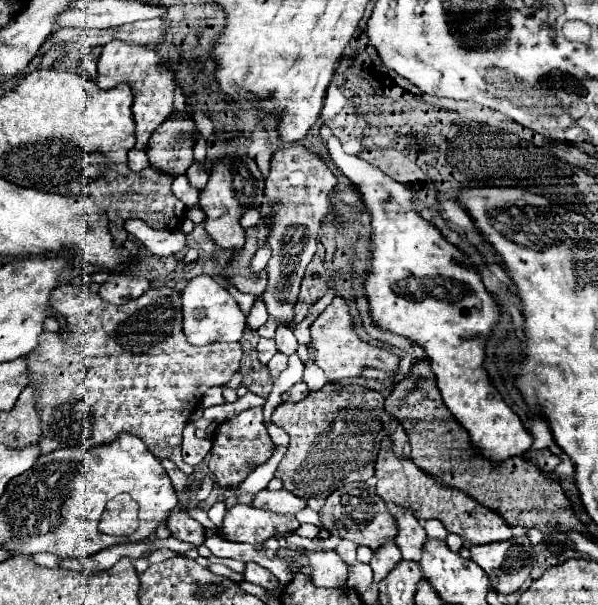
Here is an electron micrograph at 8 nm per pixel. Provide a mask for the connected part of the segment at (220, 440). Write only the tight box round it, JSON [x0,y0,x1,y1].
[210,407,272,489]

